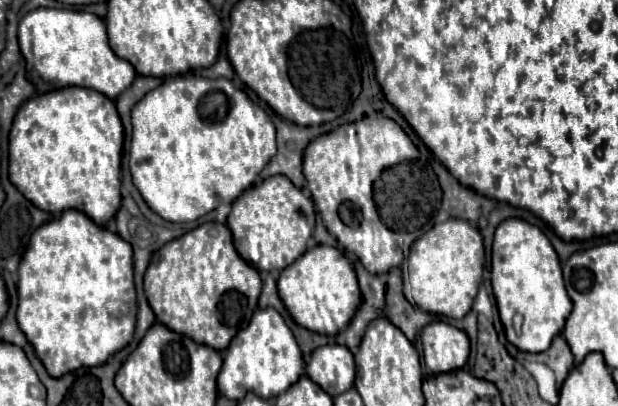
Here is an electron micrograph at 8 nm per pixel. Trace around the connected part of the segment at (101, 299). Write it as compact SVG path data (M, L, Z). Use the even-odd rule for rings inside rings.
M68 209L36 229L20 261L18 277L20 303L16 319L50 377L62 377L78 367L98 367L132 341L136 325L132 247L120 235L96 225L84 213Z

